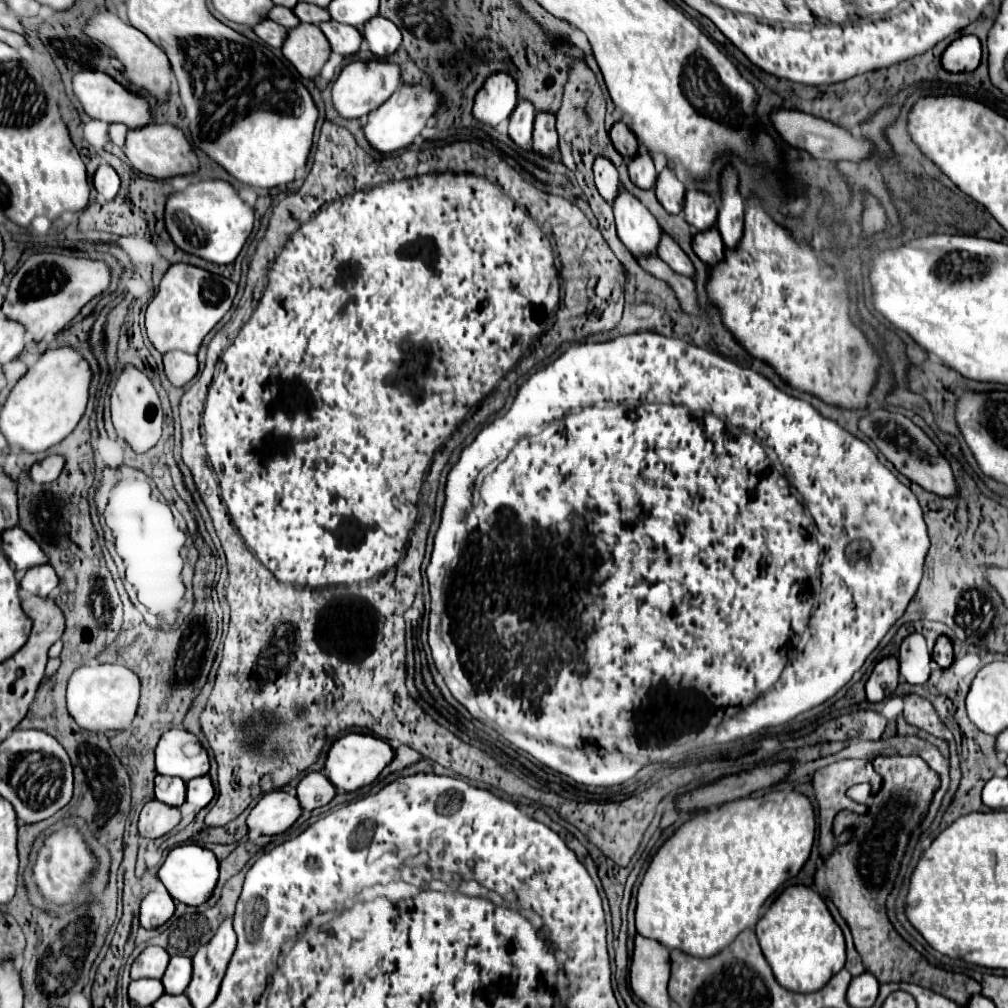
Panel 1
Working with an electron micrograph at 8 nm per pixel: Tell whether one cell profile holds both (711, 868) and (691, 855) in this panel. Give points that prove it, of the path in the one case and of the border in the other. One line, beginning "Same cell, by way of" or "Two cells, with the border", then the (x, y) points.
Same cell, by way of (707, 856)

